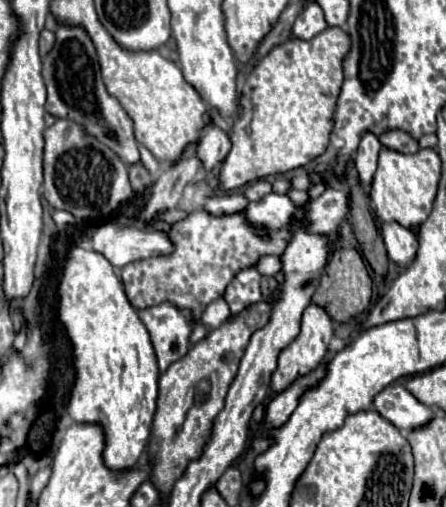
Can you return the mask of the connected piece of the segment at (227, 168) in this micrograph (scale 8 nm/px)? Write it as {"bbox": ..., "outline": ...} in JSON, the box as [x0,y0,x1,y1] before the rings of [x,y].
{"bbox":[216,27,350,191],"outline":[[[328,27],[310,41],[290,39],[274,47],[264,59],[258,61],[258,65],[246,77],[246,83],[242,87],[240,111],[230,129],[232,149],[222,161],[220,171],[216,173],[216,181],[218,181],[216,189],[232,191],[248,185],[250,181],[292,171],[296,167],[310,163],[312,159],[316,159],[326,151],[334,127],[336,101],[344,81],[342,59],[348,53],[348,49],[350,49],[350,37],[338,27]]]}

